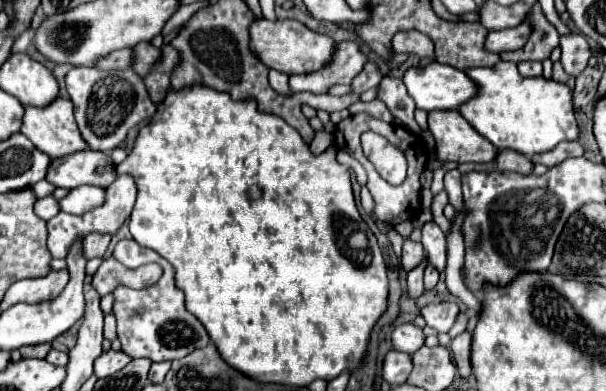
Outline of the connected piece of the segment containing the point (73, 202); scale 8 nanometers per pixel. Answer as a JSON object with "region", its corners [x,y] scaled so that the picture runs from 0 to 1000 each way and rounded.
{"region":[[[139,473],[139,478],[119,483],[112,504],[99,514],[99,529],[106,545],[135,550],[149,535],[158,535],[162,524],[172,524],[172,504],[175,504],[175,483],[158,473]]]}

